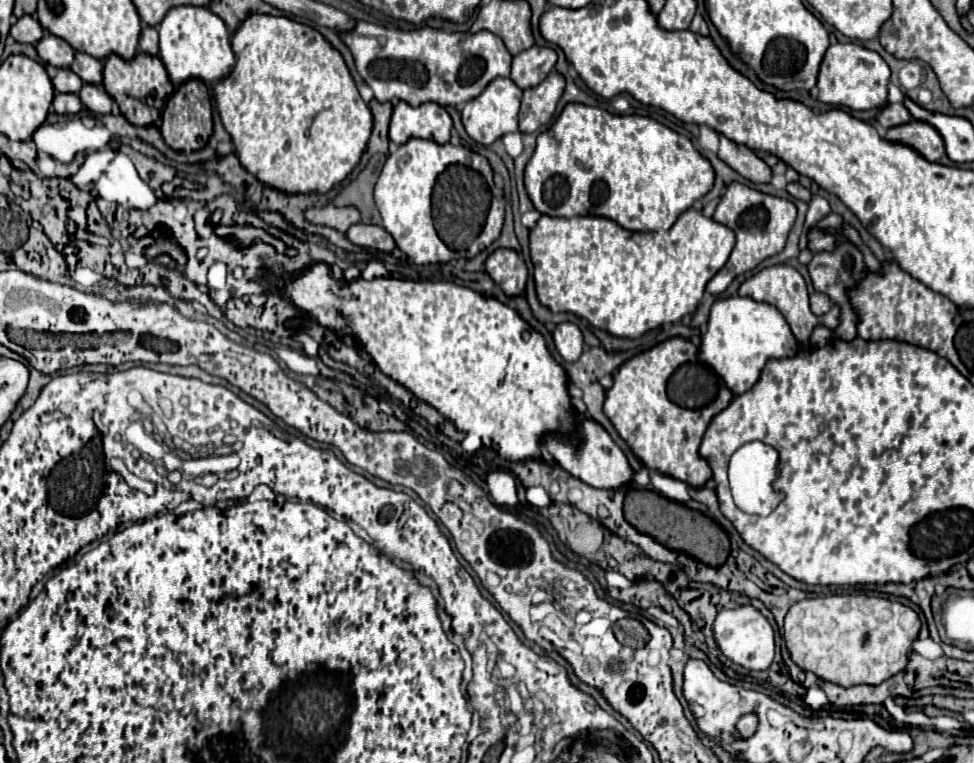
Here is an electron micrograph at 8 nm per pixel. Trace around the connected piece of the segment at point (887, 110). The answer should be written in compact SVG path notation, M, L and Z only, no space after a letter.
M886 103L880 109L876 121L878 121L878 125L882 125L886 129L886 127L892 127L892 125L910 121L910 113L908 113L908 109L902 103Z

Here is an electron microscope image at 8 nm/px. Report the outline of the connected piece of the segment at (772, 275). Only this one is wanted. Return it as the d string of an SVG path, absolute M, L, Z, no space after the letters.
M772 265L772 267L766 267L762 271L758 271L756 275L748 277L740 289L738 289L738 295L748 295L756 301L764 301L764 303L770 303L774 305L788 321L792 333L796 335L796 339L802 343L802 345L808 345L808 337L812 333L812 329L820 323L826 323L824 317L816 317L812 315L810 311L810 305L808 305L808 291L806 291L806 281L802 279L802 275L794 269L794 267L788 267L788 265Z

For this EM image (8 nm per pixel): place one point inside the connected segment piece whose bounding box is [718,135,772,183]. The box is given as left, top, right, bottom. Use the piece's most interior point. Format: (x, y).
(745, 161)

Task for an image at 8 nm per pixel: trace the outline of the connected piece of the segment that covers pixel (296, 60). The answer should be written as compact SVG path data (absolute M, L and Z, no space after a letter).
M250 13L240 23L240 27L232 35L232 51L236 55L236 65L226 77L222 77L220 81L214 83L212 97L218 107L222 125L230 133L234 149L238 151L238 159L242 159L242 167L246 167L246 171L250 171L252 175L262 179L262 183L266 183L270 187L278 187L280 191L290 191L290 193L294 193L294 191L298 191L298 193L310 193L310 191L326 193L334 183L340 183L342 179L346 179L348 173L356 167L356 163L358 163L360 155L364 153L366 143L370 139L372 113L370 113L368 105L362 101L342 55L316 29L312 29L304 23L298 23L294 19L288 19L288 17L274 17L274 15L264 15L264 13Z

